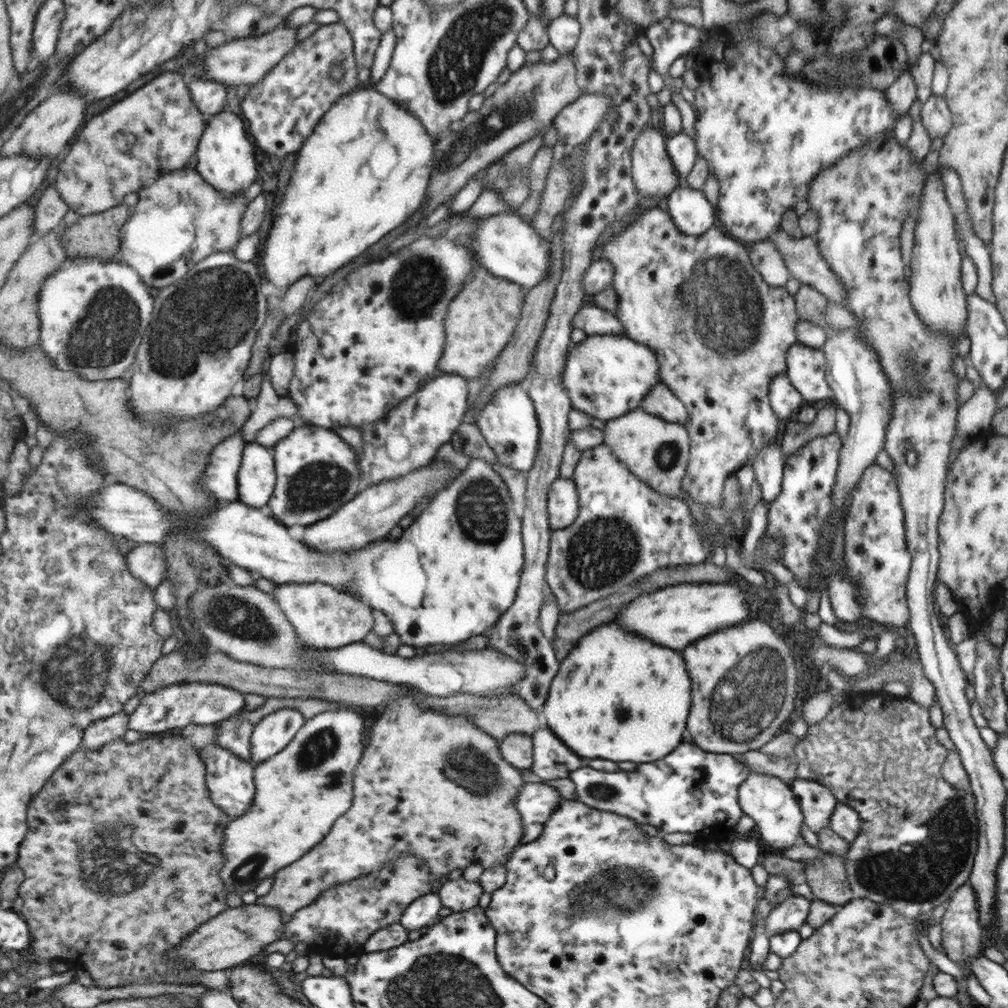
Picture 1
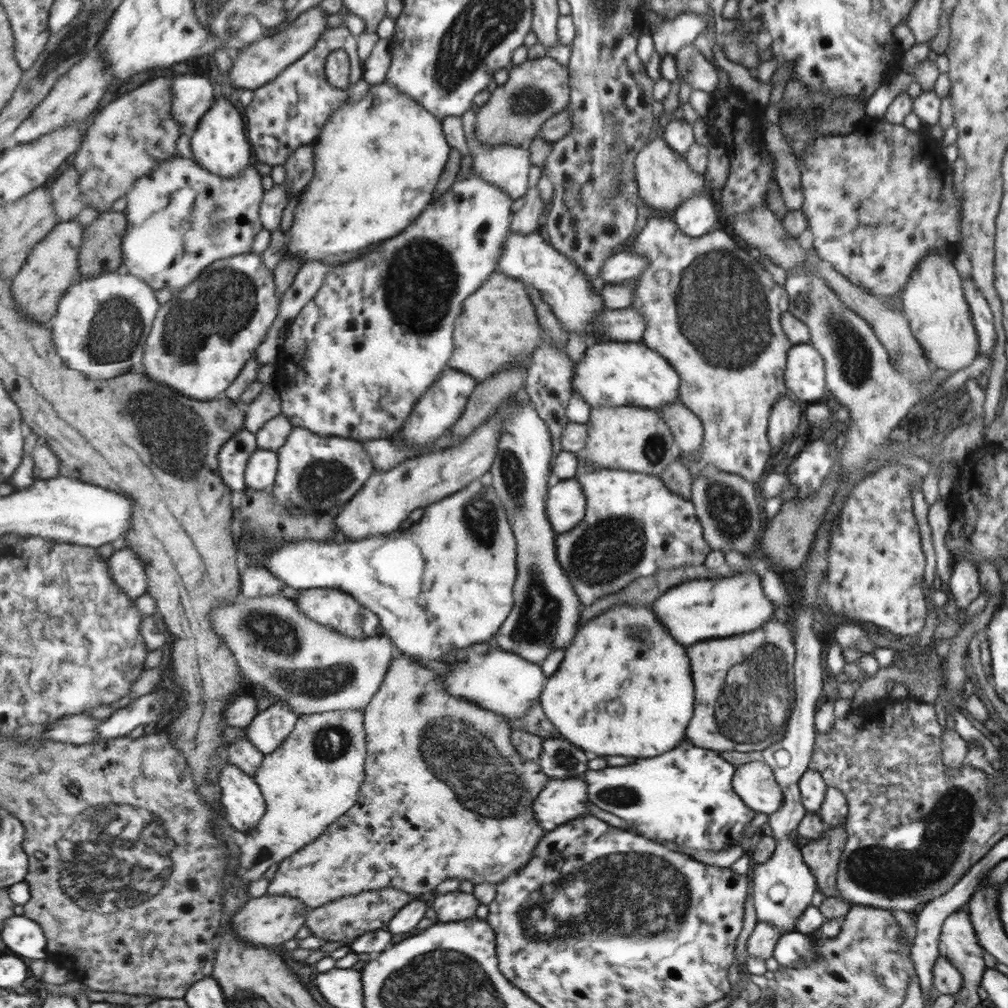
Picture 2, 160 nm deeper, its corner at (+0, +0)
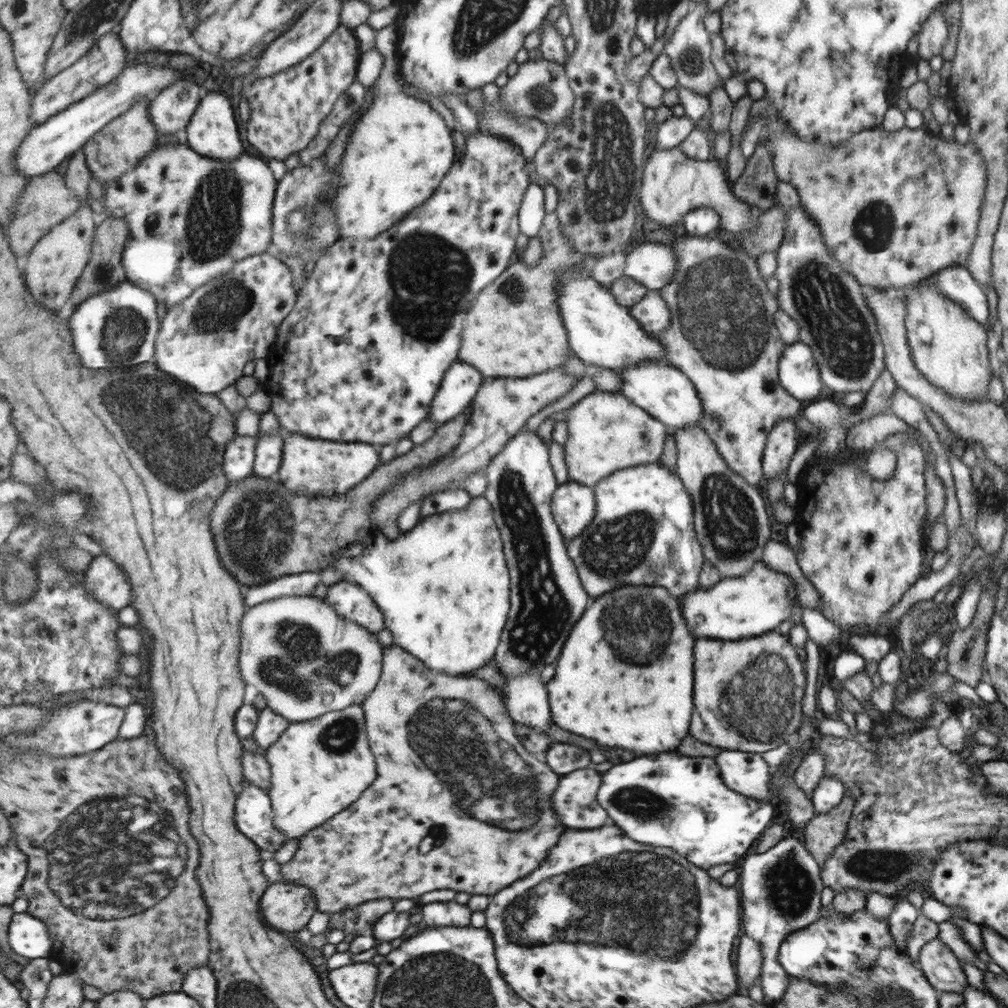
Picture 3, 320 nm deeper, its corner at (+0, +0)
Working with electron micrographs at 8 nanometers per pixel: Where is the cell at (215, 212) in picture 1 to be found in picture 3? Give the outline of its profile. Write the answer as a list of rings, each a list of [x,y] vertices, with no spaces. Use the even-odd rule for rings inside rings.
[[[182,138],[174,145],[161,145],[147,155],[135,170],[128,172],[121,180],[104,186],[100,202],[106,209],[106,216],[125,219],[135,238],[151,238],[143,242],[159,242],[147,248],[145,244],[126,244],[124,267],[139,288],[153,292],[156,302],[175,308],[189,298],[198,288],[213,278],[227,274],[234,264],[250,256],[267,252],[273,238],[273,207],[279,182],[267,160],[243,154],[239,159],[224,161],[203,156],[193,150]],[[249,238],[249,244],[239,239]]]

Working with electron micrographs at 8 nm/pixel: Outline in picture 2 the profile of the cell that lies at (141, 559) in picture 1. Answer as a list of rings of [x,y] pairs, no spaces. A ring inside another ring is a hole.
[[[128,548],[115,551],[108,558],[108,562],[112,576],[117,578],[117,585],[129,594],[129,599],[137,601],[141,596],[148,593],[148,571],[145,568],[145,562],[137,557],[135,551]]]

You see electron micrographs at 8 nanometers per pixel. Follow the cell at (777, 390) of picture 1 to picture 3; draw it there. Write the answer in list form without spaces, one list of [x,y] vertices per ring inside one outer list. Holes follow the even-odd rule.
[[[792,419],[780,420],[776,423],[776,426],[772,427],[772,430],[768,432],[765,448],[764,448],[764,477],[767,480],[770,478],[777,478],[781,476],[783,472],[786,472],[791,457],[796,450],[796,428],[793,425]]]

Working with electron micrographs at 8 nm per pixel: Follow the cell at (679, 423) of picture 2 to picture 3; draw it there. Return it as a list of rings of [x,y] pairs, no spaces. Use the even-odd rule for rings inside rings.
[[[699,425],[673,428],[676,448],[675,473],[689,493],[693,525],[704,563],[716,568],[721,578],[739,577],[761,559],[771,528],[763,500],[755,486],[734,473],[720,456],[715,442]]]

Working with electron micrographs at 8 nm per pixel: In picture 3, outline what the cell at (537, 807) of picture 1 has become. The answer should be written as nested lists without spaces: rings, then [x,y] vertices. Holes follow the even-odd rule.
[[[593,766],[560,775],[557,789],[552,793],[552,807],[555,809],[557,820],[566,828],[579,830],[599,828],[608,823],[608,815],[598,801],[599,782],[601,782],[599,778],[601,776],[593,770]]]

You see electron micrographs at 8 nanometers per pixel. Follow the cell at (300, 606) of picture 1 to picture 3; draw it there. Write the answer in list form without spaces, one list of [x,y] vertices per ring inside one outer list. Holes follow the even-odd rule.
[[[340,580],[328,587],[323,599],[333,605],[342,617],[364,626],[372,633],[386,628],[384,612],[371,594],[359,584]]]

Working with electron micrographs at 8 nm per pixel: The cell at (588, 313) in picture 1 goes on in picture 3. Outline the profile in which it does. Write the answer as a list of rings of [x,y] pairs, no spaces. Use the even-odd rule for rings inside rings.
[[[647,290],[644,297],[629,308],[629,314],[654,338],[671,322],[668,305],[658,290]]]

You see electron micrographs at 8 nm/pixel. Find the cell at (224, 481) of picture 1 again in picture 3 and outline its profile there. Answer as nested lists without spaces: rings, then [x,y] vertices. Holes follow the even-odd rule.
[[[236,436],[225,449],[225,474],[230,481],[240,481],[253,474],[258,437]]]

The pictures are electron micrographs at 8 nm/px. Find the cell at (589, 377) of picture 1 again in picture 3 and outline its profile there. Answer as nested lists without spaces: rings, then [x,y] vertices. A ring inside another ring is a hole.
[[[650,358],[640,360],[637,364],[625,366],[620,374],[621,388],[617,391],[628,397],[633,404],[640,405],[645,412],[650,413],[661,424],[668,425],[670,430],[698,424],[703,415],[703,405],[692,381],[680,369],[662,360]]]

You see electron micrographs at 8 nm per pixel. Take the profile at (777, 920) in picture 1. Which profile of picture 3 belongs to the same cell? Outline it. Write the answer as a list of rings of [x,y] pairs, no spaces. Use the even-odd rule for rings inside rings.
[[[742,934],[737,943],[737,956],[734,959],[737,982],[742,984],[743,993],[747,993],[754,980],[758,978],[761,968],[761,951],[757,942]]]

